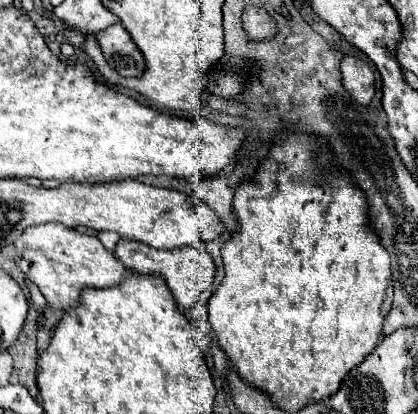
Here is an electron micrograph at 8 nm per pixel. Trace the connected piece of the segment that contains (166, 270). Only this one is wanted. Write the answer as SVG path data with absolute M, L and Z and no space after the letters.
M120 240L118 248L116 248L116 256L130 270L136 270L142 274L146 274L146 272L160 274L166 280L166 284L170 286L180 310L188 310L194 304L194 300L198 298L198 294L212 286L214 276L216 276L216 264L204 246L180 246L174 250L156 250L156 248L148 248L148 244L140 244L136 240Z

